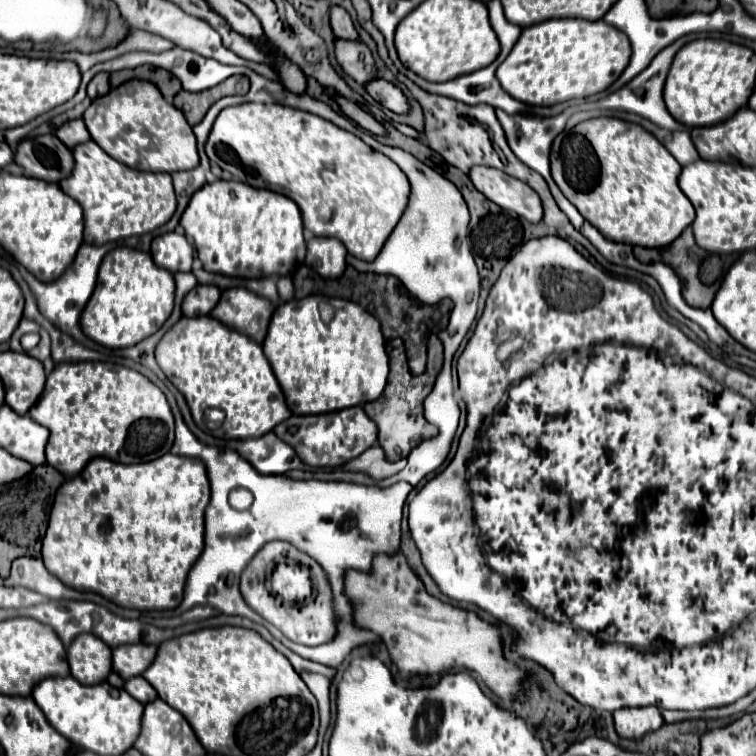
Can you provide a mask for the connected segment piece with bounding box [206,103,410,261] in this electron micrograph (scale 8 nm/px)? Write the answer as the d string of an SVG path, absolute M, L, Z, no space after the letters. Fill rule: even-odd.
M242 103L222 109L206 141L206 155L224 171L230 171L234 179L256 189L268 189L290 197L300 207L302 221L308 231L340 239L348 253L362 261L372 261L380 253L384 241L400 221L410 197L408 177L396 163L390 163L386 155L374 151L356 135L318 115L284 105Z

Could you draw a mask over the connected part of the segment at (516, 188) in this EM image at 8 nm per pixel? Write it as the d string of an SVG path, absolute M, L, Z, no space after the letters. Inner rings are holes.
M474 167L470 171L474 187L506 211L514 211L530 223L540 223L544 219L542 201L526 183L506 175L504 171L492 167Z

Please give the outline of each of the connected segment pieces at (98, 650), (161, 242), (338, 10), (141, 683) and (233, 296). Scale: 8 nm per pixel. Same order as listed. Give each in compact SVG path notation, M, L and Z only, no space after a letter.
M78 635L68 647L70 675L84 685L106 681L112 671L112 651L94 635Z
M174 231L154 237L150 253L154 263L158 263L162 269L168 269L170 273L190 271L194 261L194 247L186 241L184 235L178 235Z
M332 7L330 25L332 25L332 31L334 31L336 37L340 37L340 39L358 39L358 33L352 25L352 19L342 7Z
M134 677L134 679L124 681L124 689L126 689L126 693L130 693L140 703L150 703L150 699L154 701L158 697L154 687L144 677Z
M232 287L222 291L222 297L210 315L226 327L252 337L256 343L262 343L272 311L274 305L270 301L244 287Z

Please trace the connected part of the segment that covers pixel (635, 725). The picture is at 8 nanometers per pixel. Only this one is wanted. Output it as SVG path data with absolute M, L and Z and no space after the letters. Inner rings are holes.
M640 707L640 709L622 709L614 713L616 733L630 741L640 741L646 733L658 731L664 725L664 717L658 707Z

